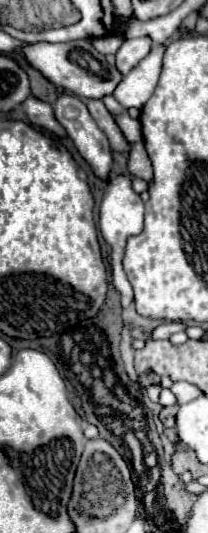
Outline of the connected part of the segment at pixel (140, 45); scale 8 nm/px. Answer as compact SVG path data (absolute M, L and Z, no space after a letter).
M149 36L125 40L117 52L117 70L121 70L123 76L129 74L149 54L151 46L153 46L153 40Z

